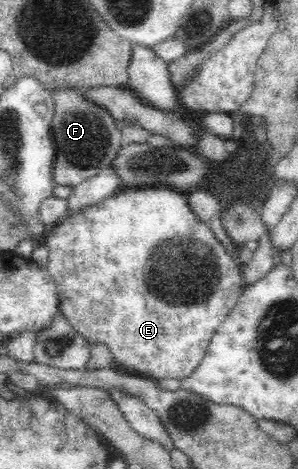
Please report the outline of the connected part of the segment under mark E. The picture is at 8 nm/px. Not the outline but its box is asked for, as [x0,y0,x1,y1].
[42,186,246,380]

